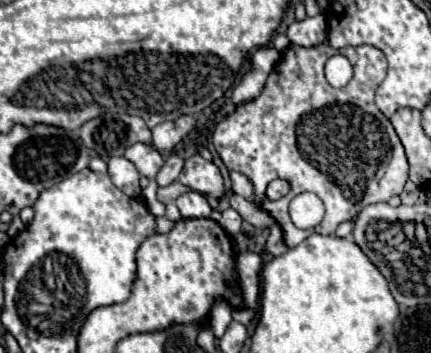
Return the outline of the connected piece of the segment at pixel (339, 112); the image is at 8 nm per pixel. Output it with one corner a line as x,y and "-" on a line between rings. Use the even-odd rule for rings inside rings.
322,43
318,47
304,49
298,45
290,45
282,53
274,71
270,73
260,97
256,97
250,103
238,105
238,109
232,115
228,115
222,123
216,125
212,143
218,155
222,157
228,169
244,173
254,183
256,203
278,221
278,225
284,231
288,247
300,245
312,233
330,235
342,221
352,221
364,207
372,203
384,203
390,197
402,193
404,183
408,181
408,159
392,123
388,121
386,115
378,111
374,103
374,93
384,77
386,77
386,57
376,47
358,45
358,47
332,49
328,43
-
332,55
344,55
354,67
354,77
342,89
334,89
324,77
324,65
-
274,179
288,181
290,193
284,199
266,201
264,199
266,185
-
304,191
316,193
326,205
326,215
322,223
306,231
296,229
288,215
288,203
298,193

